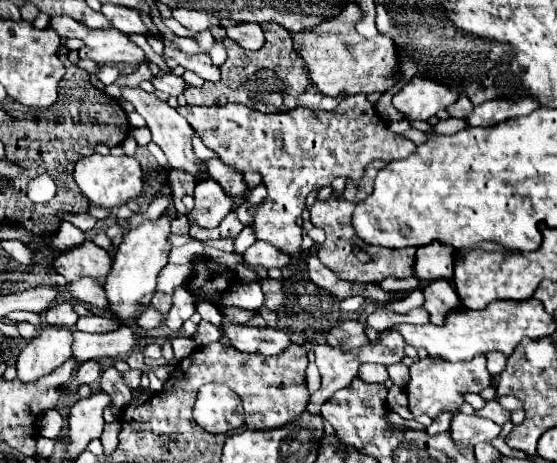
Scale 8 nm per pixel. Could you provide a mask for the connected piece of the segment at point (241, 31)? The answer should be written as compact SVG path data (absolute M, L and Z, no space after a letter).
M233 23L227 27L227 37L239 43L243 49L255 51L265 45L265 35L259 25L253 23Z

